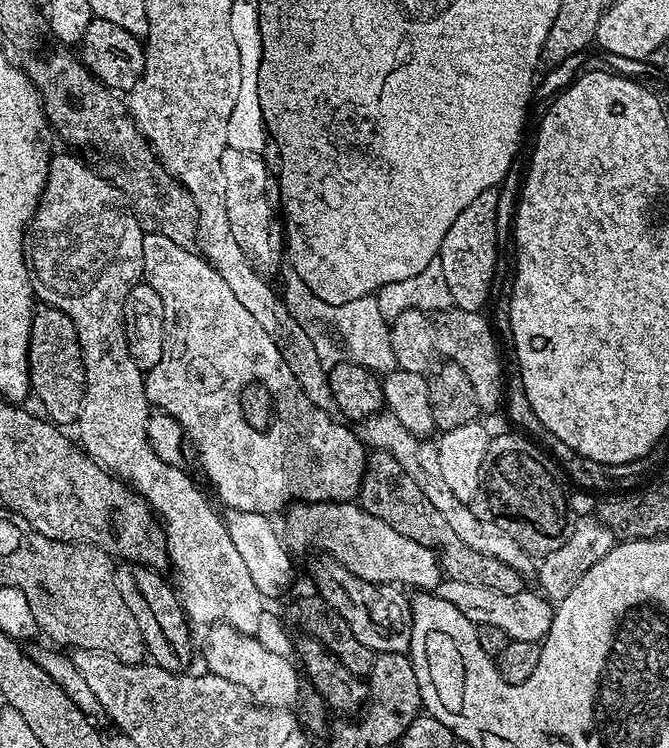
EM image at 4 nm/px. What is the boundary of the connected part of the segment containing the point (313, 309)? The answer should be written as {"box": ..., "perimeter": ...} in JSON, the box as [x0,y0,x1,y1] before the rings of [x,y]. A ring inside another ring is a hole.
{"box":[280,262,397,374],"perimeter":[[[287,262],[281,265],[280,278],[284,284],[284,288],[280,290],[280,296],[288,312],[304,327],[314,328],[319,322],[332,326],[348,350],[347,357],[356,364],[377,374],[387,374],[396,370],[397,359],[394,358],[394,350],[390,343],[390,326],[387,317],[384,317],[381,312],[377,295],[364,295],[362,298],[342,304],[326,303],[313,292],[308,291],[306,282],[299,277],[294,266]]]}

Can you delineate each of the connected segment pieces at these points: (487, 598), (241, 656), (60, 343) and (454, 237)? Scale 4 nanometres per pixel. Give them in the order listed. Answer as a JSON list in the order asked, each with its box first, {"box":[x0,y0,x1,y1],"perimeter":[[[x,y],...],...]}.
[{"box":[438,579,554,641],"perimeter":[[[445,579],[438,589],[438,595],[450,602],[470,618],[474,625],[498,626],[498,630],[506,630],[509,640],[543,641],[552,626],[554,608],[543,595],[521,590],[514,594],[502,594],[498,590],[490,590],[486,586],[470,586],[470,582],[458,582]]]},{"box":[204,624,306,710],"perimeter":[[[228,624],[211,625],[207,632],[204,664],[211,675],[226,678],[226,682],[234,682],[234,686],[238,686],[257,706],[296,710],[303,702],[306,680],[301,669],[289,657],[272,654],[255,636],[234,630]]]},{"box":[28,306,84,426],"perimeter":[[[40,306],[32,313],[28,347],[30,392],[40,399],[43,415],[57,426],[75,425],[84,401],[84,359],[78,342],[78,330],[66,314],[57,308]]]},{"box":[438,188,500,312],"perimeter":[[[496,188],[482,190],[482,194],[454,218],[454,226],[450,226],[446,238],[442,238],[438,257],[440,277],[446,282],[453,305],[467,312],[484,312],[494,296],[496,255],[500,252],[500,228],[496,225],[500,216],[498,193]]]}]

